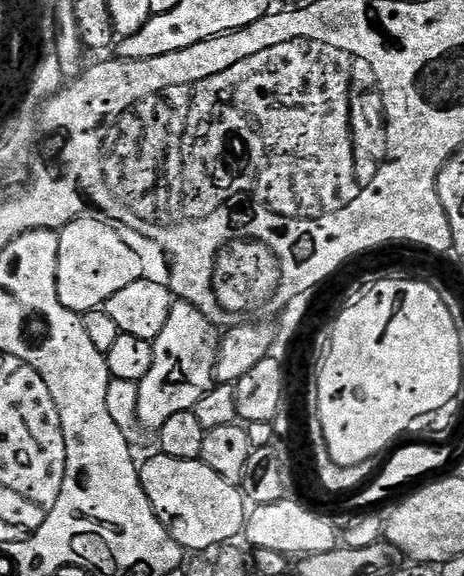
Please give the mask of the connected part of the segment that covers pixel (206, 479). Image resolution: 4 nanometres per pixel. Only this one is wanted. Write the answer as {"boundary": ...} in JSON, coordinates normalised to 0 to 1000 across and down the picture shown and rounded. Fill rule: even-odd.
{"boundary":[[[334,788],[325,799],[304,800],[297,828],[310,844],[310,858],[319,858],[319,872],[328,872],[328,885],[345,899],[349,911],[371,927],[386,948],[409,962],[444,962],[472,948],[494,946],[502,931],[519,932],[534,894],[534,875],[526,866],[515,842],[483,837],[453,809],[431,795],[399,799],[397,795],[362,795]]]}

